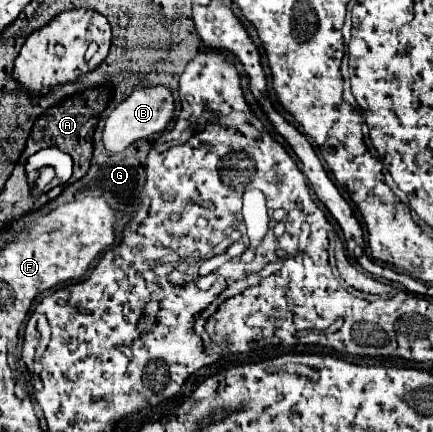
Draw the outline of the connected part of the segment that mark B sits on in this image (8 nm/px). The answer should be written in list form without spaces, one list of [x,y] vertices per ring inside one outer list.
[[[145,87],[145,89],[135,89],[121,105],[109,111],[103,127],[103,145],[109,153],[121,153],[125,151],[131,143],[143,137],[151,137],[155,133],[161,133],[167,123],[173,117],[173,97],[167,87]]]

